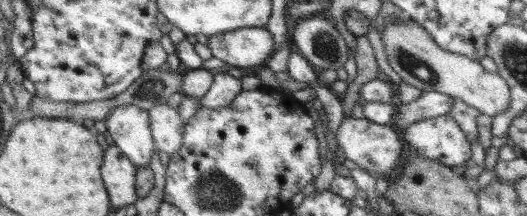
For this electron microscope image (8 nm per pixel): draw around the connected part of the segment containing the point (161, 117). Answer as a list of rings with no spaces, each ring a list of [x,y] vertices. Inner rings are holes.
[[[158,104],[147,111],[155,149],[172,155],[182,147],[185,123],[177,108]]]

